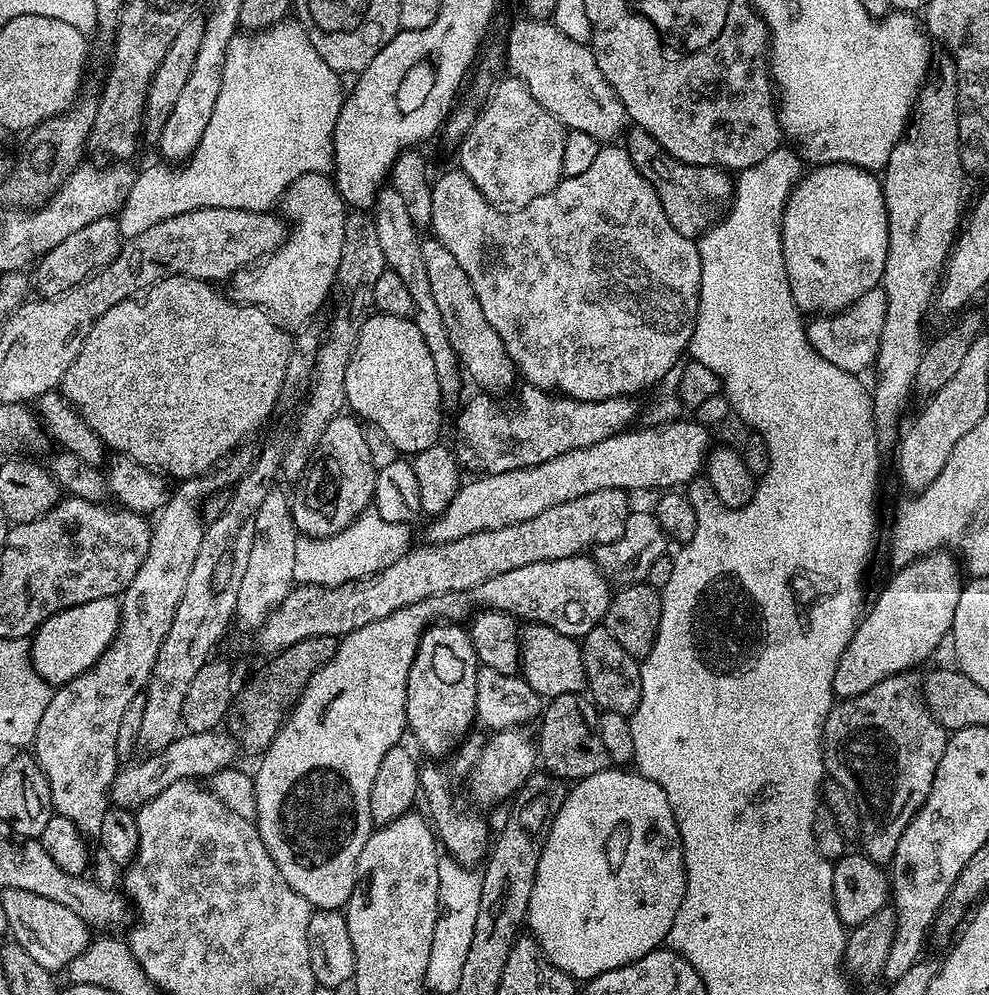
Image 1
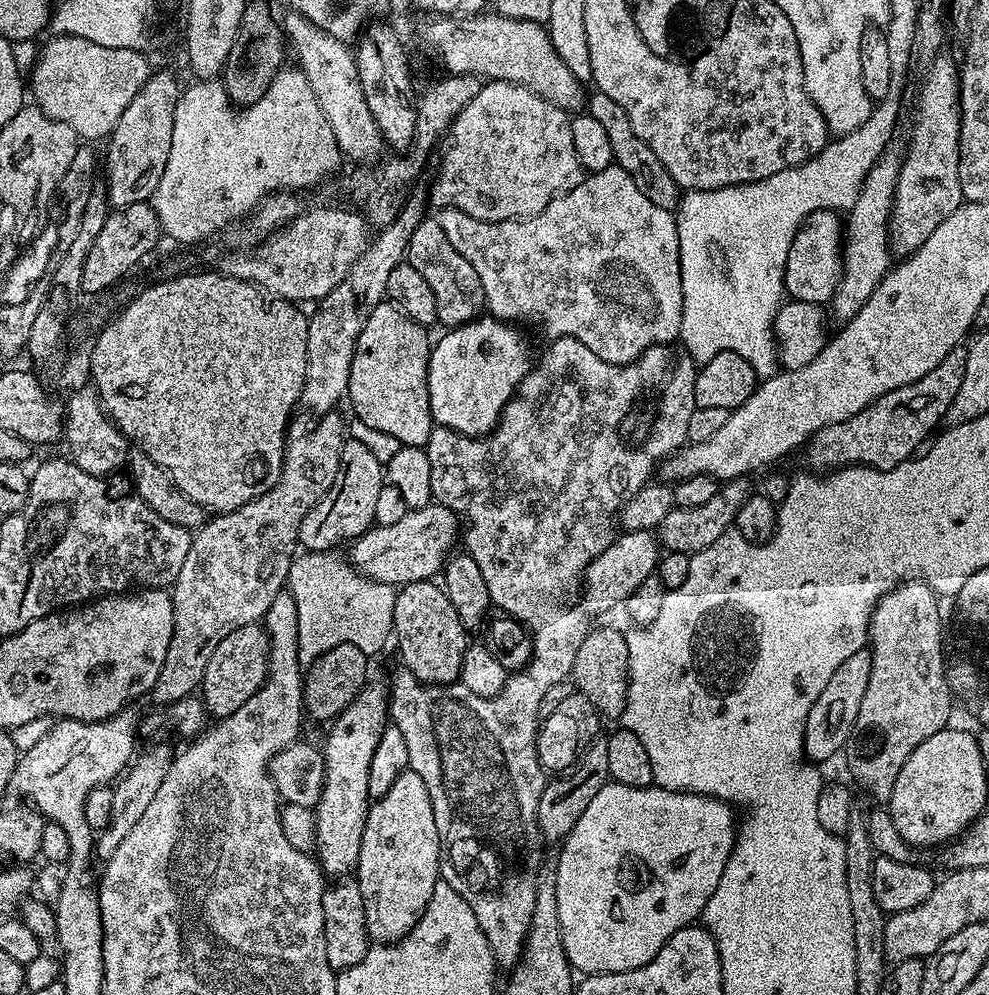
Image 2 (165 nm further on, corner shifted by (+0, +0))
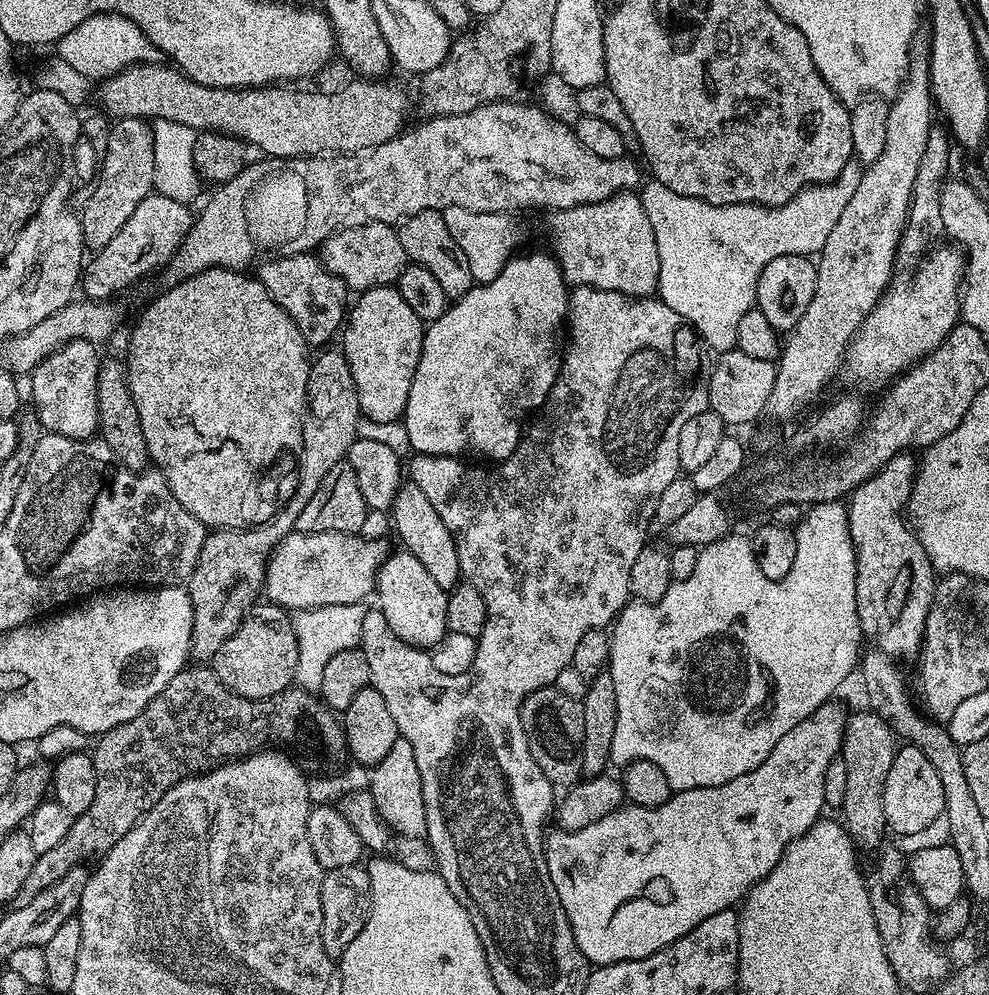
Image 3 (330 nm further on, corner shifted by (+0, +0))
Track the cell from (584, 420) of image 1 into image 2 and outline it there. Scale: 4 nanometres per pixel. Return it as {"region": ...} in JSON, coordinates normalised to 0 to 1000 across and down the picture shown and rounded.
{"region":[[[564,338],[555,346],[558,347],[544,358],[530,383],[523,388],[522,395],[516,399],[514,406],[508,412],[501,430],[492,438],[469,438],[466,434],[441,428],[438,429],[431,447],[435,460],[437,502],[440,506],[460,515],[467,524],[468,550],[473,558],[479,561],[479,565],[483,565],[483,573],[487,573],[487,582],[491,584],[491,593],[495,593],[498,608],[509,618],[519,619],[536,636],[538,661],[531,671],[519,674],[506,696],[495,702],[483,702],[483,697],[475,697],[475,693],[471,693],[471,689],[464,685],[428,687],[407,669],[401,670],[401,675],[396,679],[396,688],[393,686],[390,691],[394,724],[402,730],[402,734],[406,734],[414,773],[421,776],[423,782],[431,786],[431,794],[435,794],[435,806],[439,810],[439,826],[443,830],[443,842],[447,853],[445,878],[448,887],[456,890],[472,907],[475,915],[479,915],[479,923],[483,923],[483,931],[487,931],[487,939],[491,939],[491,947],[495,951],[497,961],[502,964],[503,970],[511,975],[521,973],[526,968],[526,960],[530,957],[530,944],[534,942],[536,923],[540,919],[540,898],[542,897],[540,874],[545,873],[548,863],[548,841],[544,834],[542,819],[544,802],[548,802],[548,794],[552,787],[552,773],[546,769],[546,763],[542,757],[542,738],[548,724],[545,718],[545,706],[551,701],[552,693],[556,692],[556,689],[573,684],[577,680],[584,649],[588,649],[588,641],[593,641],[597,633],[596,620],[585,606],[580,607],[579,601],[587,598],[588,580],[595,572],[595,566],[605,557],[609,557],[609,553],[613,553],[613,549],[617,549],[617,545],[621,542],[621,536],[625,531],[624,519],[627,512],[631,510],[632,502],[640,498],[646,490],[656,485],[665,467],[674,462],[696,442],[694,428],[698,424],[698,416],[705,410],[702,384],[706,367],[687,349],[679,346],[663,346],[636,366],[618,366],[605,360],[605,356],[597,352],[597,348],[588,348],[584,340]]]}

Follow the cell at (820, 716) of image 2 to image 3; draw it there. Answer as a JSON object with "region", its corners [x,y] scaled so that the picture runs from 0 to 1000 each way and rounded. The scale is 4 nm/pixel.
{"region":[[[834,706],[828,709],[815,722],[811,722],[807,726],[807,730],[795,734],[795,738],[791,738],[791,742],[787,742],[787,750],[783,750],[783,754],[779,754],[779,758],[775,762],[775,766],[770,766],[770,770],[762,770],[762,774],[758,774],[754,778],[746,778],[746,782],[738,782],[738,786],[730,786],[730,790],[714,790],[713,792],[680,796],[676,804],[669,806],[669,810],[660,812],[635,808],[613,818],[605,826],[590,830],[588,834],[579,836],[558,834],[553,837],[550,845],[552,874],[556,874],[556,886],[560,886],[564,907],[568,907],[568,911],[572,915],[572,923],[580,935],[580,947],[584,947],[584,955],[588,955],[596,970],[624,969],[634,965],[657,963],[657,959],[677,951],[681,947],[686,947],[686,943],[698,939],[698,935],[702,935],[702,931],[706,931],[706,927],[727,917],[743,914],[755,901],[756,895],[766,885],[772,884],[775,878],[779,878],[779,874],[783,874],[783,870],[787,870],[787,866],[793,855],[799,850],[799,846],[803,846],[825,829],[832,817],[829,815],[834,815],[835,812],[831,798],[831,782],[835,782],[835,770],[839,770],[839,766],[846,763],[849,751],[853,748],[853,731],[858,721],[858,717],[853,716],[851,709],[840,707]]]}

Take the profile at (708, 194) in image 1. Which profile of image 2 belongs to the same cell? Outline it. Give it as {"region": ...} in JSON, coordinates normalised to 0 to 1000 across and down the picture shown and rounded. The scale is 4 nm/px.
{"region":[[[603,90],[600,91],[600,96],[598,93],[594,97],[593,113],[594,116],[605,119],[605,124],[613,131],[613,136],[617,139],[617,151],[622,168],[633,171],[633,175],[641,179],[641,187],[645,187],[645,191],[649,191],[649,195],[653,195],[653,199],[657,199],[661,207],[683,210],[690,196],[689,190],[684,188],[681,179],[677,179],[669,163],[665,163],[661,151],[657,151],[657,147],[653,147],[653,143],[649,143],[649,139],[641,135],[641,127],[637,127],[637,119],[633,119],[633,111],[629,111],[625,103],[621,103],[619,98],[613,98],[613,94]]]}

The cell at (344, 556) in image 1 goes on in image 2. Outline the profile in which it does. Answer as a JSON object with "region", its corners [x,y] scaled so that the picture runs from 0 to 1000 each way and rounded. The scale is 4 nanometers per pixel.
{"region":[[[310,553],[304,554],[302,558],[296,562],[293,573],[291,574],[291,585],[289,588],[290,594],[294,595],[301,615],[301,661],[304,668],[310,669],[321,663],[326,657],[330,657],[330,653],[338,653],[338,649],[346,649],[353,647],[354,649],[362,649],[362,653],[366,653],[373,661],[379,660],[379,655],[387,649],[388,646],[393,646],[394,640],[397,638],[396,622],[398,621],[398,605],[400,604],[401,592],[395,587],[387,587],[381,583],[374,583],[371,579],[364,578],[355,566],[344,563],[339,563],[339,558],[336,555],[313,555]]]}

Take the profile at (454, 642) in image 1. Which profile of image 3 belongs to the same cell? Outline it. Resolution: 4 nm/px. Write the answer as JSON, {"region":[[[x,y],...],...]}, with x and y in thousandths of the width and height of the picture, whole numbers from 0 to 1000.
{"region":[[[411,553],[397,554],[384,571],[380,579],[378,603],[381,603],[382,614],[394,625],[394,633],[419,651],[436,653],[445,646],[446,641],[452,639],[451,605],[453,595],[439,581],[435,581],[431,569],[419,561]]]}

